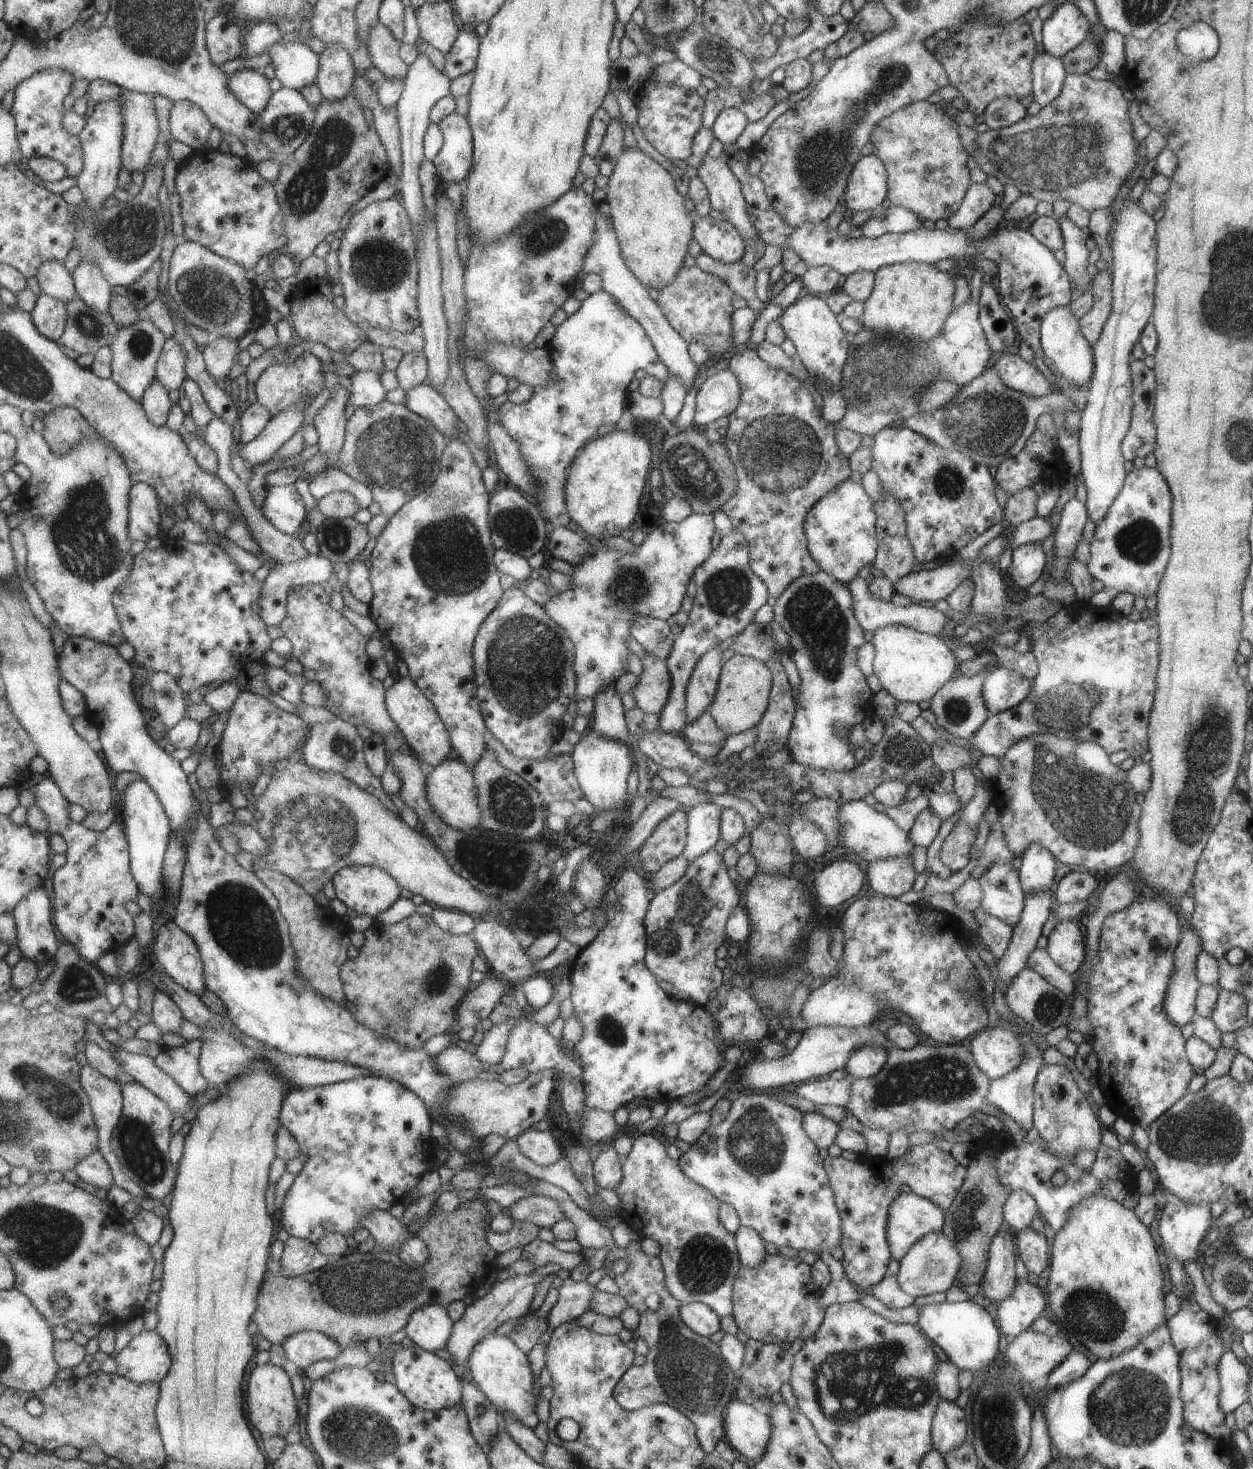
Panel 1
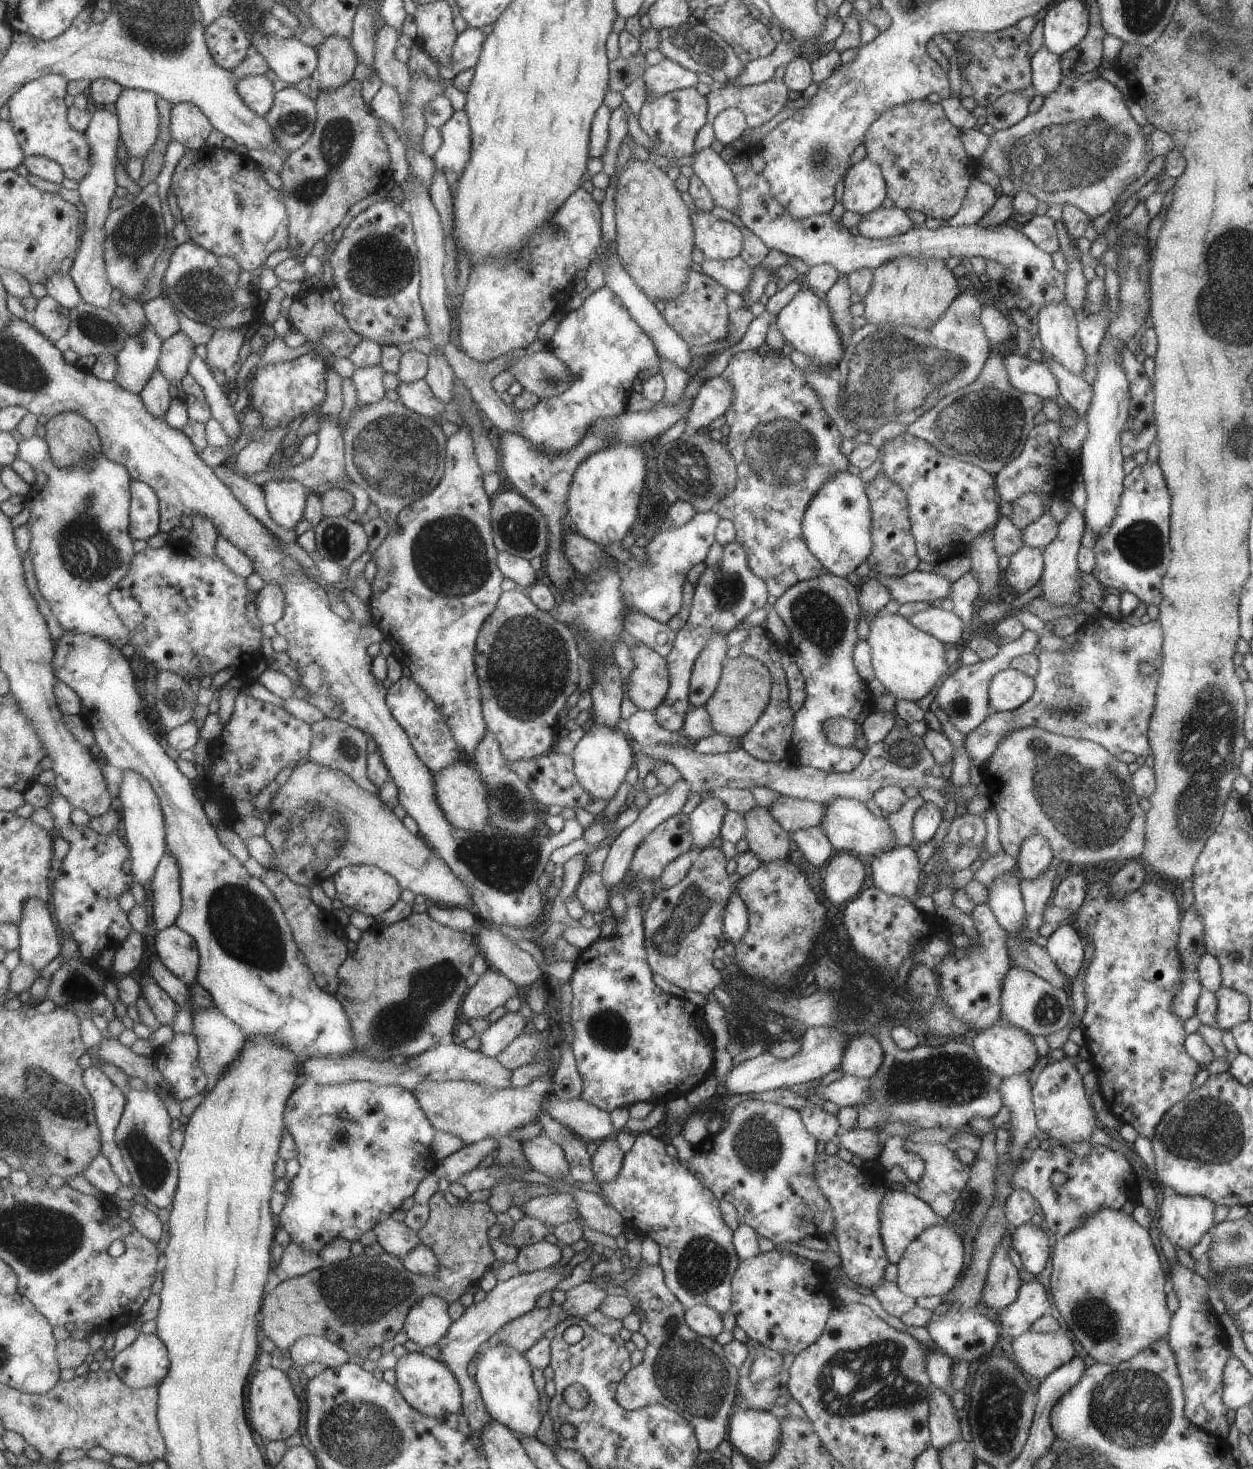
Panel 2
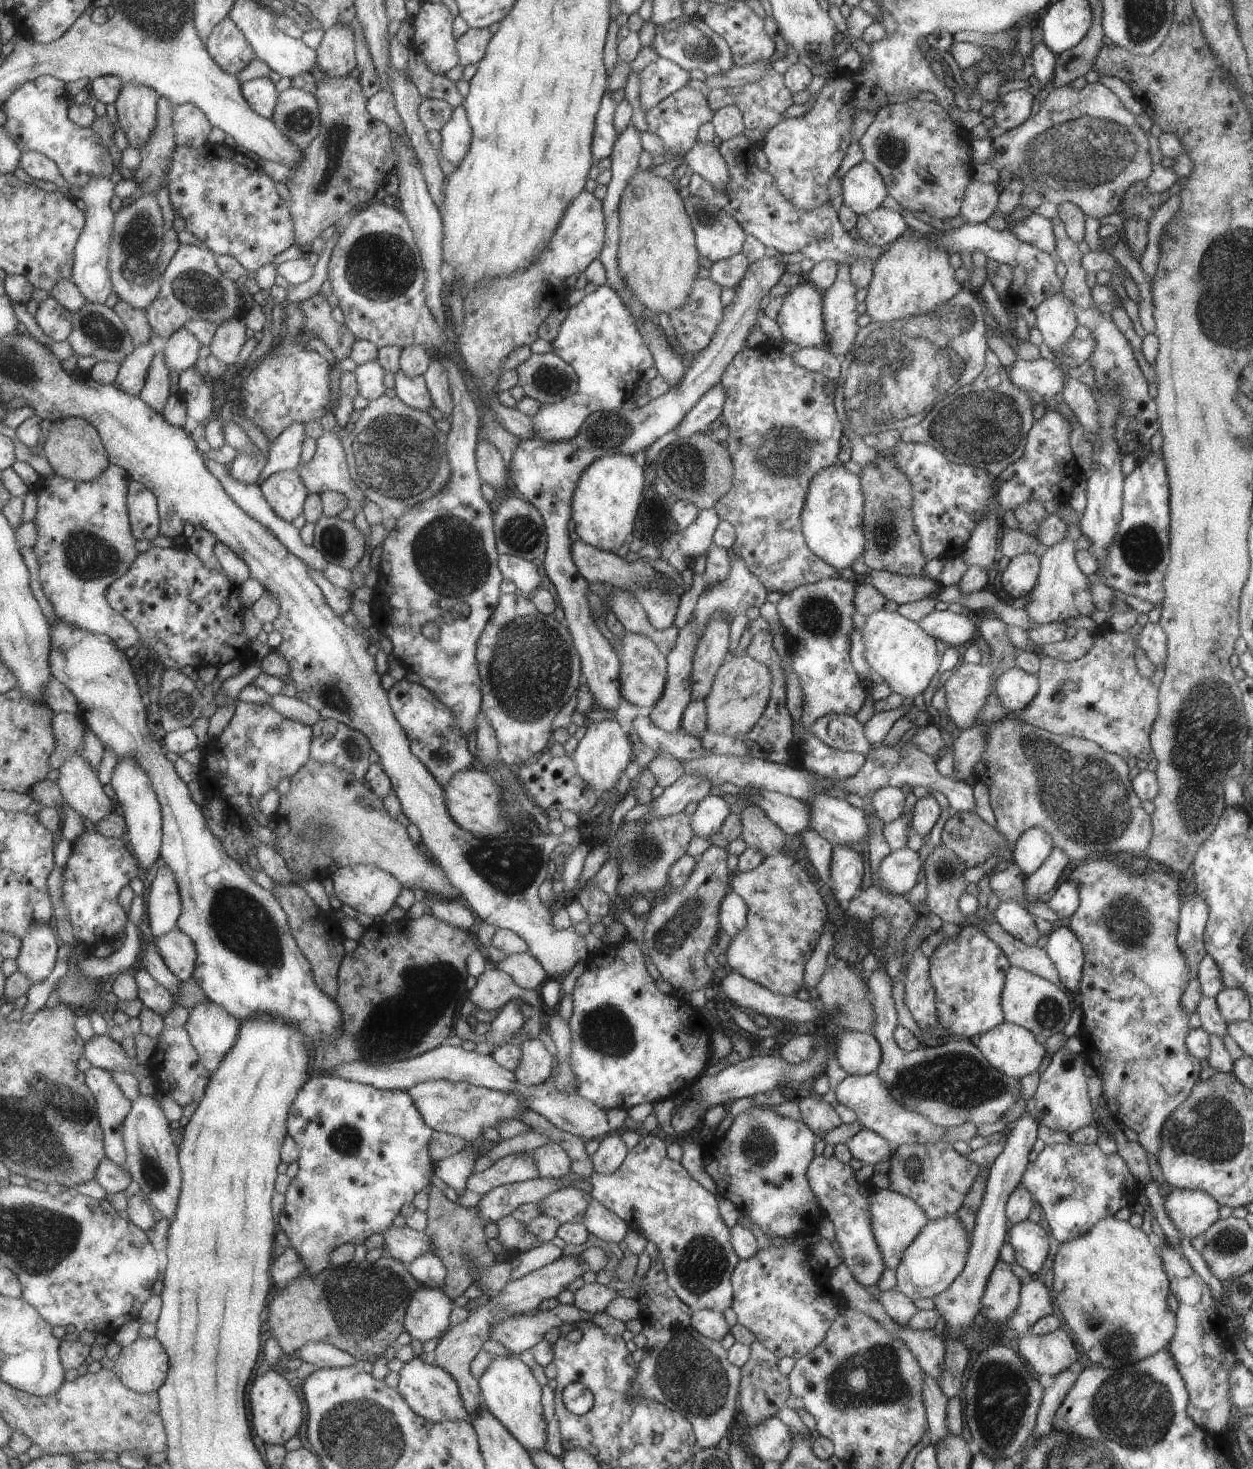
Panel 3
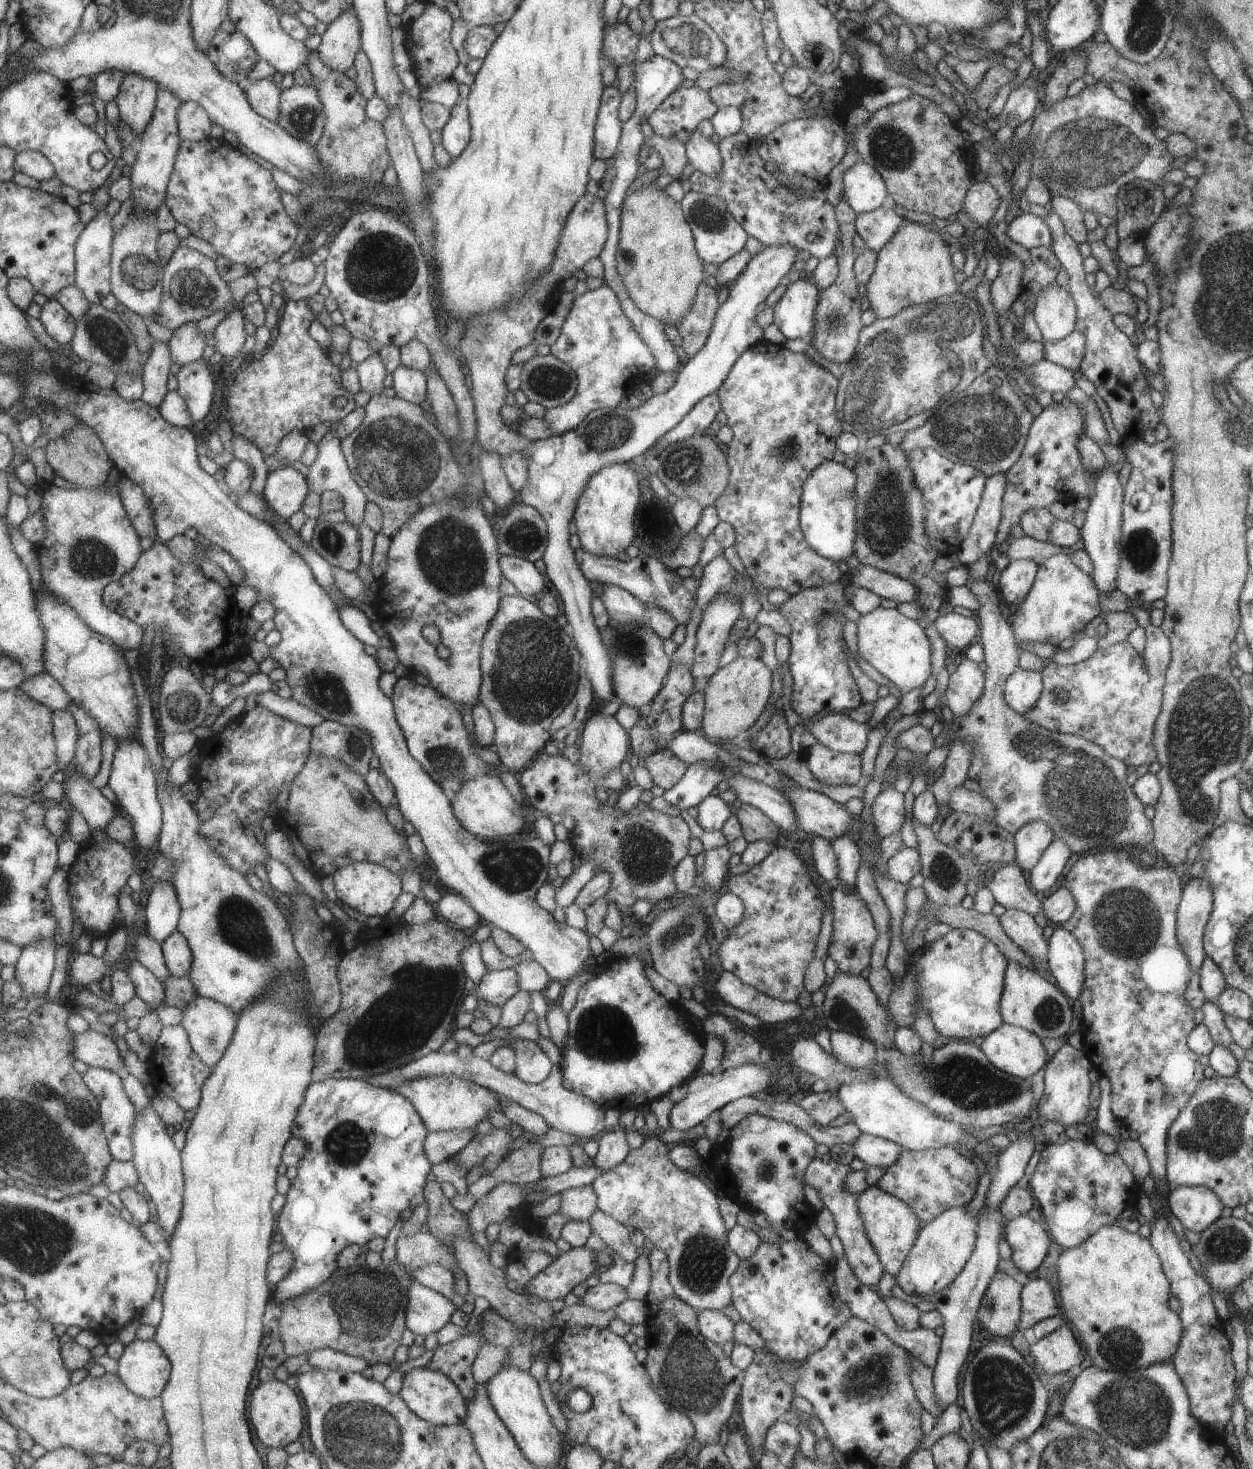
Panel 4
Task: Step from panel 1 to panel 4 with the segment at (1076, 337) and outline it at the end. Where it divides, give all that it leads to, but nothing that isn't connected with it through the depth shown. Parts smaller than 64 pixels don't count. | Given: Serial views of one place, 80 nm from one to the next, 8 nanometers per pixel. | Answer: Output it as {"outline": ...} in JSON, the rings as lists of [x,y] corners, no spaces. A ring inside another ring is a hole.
{"outline":[[[1055,282],[1037,294],[1033,316],[1041,337],[1047,342],[1057,342],[1074,332],[1076,307],[1073,298]]]}

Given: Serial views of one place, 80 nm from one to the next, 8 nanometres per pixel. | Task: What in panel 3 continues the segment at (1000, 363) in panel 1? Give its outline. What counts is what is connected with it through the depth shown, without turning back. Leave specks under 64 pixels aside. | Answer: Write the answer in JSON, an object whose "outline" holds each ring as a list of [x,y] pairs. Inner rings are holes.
{"outline":[[[1016,358],[1010,366],[1009,380],[1012,384],[1027,391],[1033,391],[1041,397],[1053,398],[1063,391],[1063,370],[1049,360],[1025,361]]]}

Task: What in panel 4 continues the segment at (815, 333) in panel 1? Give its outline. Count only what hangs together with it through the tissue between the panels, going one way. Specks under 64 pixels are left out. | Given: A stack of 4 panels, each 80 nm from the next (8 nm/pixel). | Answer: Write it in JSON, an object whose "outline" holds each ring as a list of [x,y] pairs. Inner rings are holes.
{"outline":[[[802,275],[796,282],[784,282],[785,292],[775,306],[773,306],[773,322],[785,339],[801,339],[809,342],[813,336],[813,322],[816,321],[815,308],[819,300],[819,290],[815,284],[808,282],[806,275]]]}

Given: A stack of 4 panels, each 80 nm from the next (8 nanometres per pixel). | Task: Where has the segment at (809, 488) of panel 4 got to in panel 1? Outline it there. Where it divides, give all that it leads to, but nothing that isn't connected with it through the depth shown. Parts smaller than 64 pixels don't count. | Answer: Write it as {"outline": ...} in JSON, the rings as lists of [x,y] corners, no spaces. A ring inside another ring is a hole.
{"outline":[[[849,478],[835,485],[809,507],[803,523],[806,547],[821,571],[847,584],[865,564],[872,564],[876,555],[874,502],[865,493],[860,481]]]}

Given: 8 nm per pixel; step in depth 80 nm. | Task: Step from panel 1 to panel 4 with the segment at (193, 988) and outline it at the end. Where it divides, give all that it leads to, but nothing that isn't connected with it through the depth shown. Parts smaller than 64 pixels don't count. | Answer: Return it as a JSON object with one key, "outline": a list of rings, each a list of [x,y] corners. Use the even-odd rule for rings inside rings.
{"outline":[[[176,931],[162,943],[162,948],[166,957],[166,964],[172,975],[190,977],[193,968],[194,955],[189,940]]]}

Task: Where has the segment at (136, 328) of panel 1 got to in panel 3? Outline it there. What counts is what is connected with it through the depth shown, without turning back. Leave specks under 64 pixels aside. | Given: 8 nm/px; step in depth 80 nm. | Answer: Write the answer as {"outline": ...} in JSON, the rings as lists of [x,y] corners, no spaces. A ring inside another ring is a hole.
{"outline":[[[150,340],[145,344],[135,345],[133,354],[129,354],[125,358],[125,362],[120,365],[120,372],[116,381],[117,386],[127,394],[140,396],[145,389],[149,368],[151,368],[153,358],[156,356],[157,351]]]}

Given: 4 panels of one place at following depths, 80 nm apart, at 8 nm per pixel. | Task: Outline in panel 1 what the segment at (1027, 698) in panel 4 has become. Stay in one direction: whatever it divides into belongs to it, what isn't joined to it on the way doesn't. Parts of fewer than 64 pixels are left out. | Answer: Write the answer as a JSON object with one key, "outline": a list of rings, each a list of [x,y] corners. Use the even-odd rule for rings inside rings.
{"outline":[[[1005,668],[989,672],[982,684],[982,697],[992,715],[1017,706],[1031,690],[1032,680]]]}

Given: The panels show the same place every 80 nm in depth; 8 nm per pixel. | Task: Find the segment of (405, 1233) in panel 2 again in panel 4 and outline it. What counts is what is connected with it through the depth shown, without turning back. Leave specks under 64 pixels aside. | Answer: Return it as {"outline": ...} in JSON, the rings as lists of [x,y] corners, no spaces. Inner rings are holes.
{"outline":[[[415,1232],[411,1236],[398,1234],[395,1240],[395,1261],[411,1275],[413,1268],[419,1268],[431,1262],[451,1271],[456,1259],[451,1249],[445,1248],[428,1232]]]}

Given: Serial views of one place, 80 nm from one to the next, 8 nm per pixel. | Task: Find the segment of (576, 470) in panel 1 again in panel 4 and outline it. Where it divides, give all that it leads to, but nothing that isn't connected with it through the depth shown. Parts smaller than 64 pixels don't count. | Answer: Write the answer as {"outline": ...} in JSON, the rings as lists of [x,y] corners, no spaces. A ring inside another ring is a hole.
{"outline":[[[627,462],[607,464],[595,474],[591,474],[585,482],[585,488],[577,496],[577,505],[573,514],[577,538],[580,548],[587,550],[595,556],[611,556],[615,558],[619,552],[623,552],[631,545],[635,532],[635,508],[639,502],[639,480],[635,470],[627,466]]]}

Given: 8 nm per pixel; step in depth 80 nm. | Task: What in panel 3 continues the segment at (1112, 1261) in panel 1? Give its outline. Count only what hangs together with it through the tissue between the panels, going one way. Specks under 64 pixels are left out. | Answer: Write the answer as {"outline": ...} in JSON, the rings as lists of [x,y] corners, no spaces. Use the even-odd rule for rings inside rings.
{"outline":[[[1105,1216],[1077,1238],[1061,1242],[1053,1257],[1052,1290],[1057,1310],[1065,1324],[1073,1330],[1077,1344],[1081,1344],[1092,1365],[1113,1369],[1129,1366],[1165,1350],[1173,1338],[1175,1313],[1167,1306],[1168,1279],[1158,1247],[1152,1236],[1145,1234],[1141,1228],[1134,1228],[1127,1220]]]}

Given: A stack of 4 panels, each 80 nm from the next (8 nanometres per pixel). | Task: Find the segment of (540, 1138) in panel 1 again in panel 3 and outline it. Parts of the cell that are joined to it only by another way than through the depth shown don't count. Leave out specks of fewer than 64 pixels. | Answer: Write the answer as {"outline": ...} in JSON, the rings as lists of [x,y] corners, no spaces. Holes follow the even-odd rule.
{"outline":[[[555,1143],[543,1144],[529,1152],[538,1177],[563,1179],[570,1172],[571,1162],[567,1154]]]}

